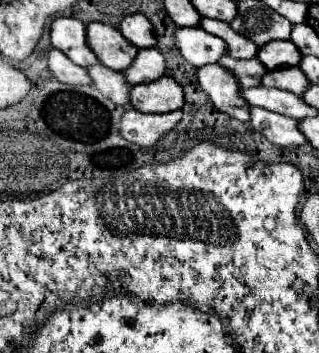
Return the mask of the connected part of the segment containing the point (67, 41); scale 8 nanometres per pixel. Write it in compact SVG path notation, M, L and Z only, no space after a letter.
M59 17L51 23L51 45L63 51L73 63L87 67L99 63L85 41L85 23L73 17Z

